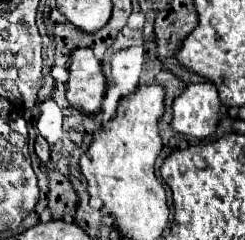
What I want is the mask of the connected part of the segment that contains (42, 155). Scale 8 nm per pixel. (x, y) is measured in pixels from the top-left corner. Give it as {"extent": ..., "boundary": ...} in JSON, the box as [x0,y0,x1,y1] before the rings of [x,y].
{"extent":[35,135,51,163],"boundary":[[[37,135],[37,139],[35,139],[35,153],[37,153],[37,157],[39,157],[43,163],[49,163],[49,159],[51,159],[49,151],[51,151],[49,143],[47,143],[41,135]]]}

